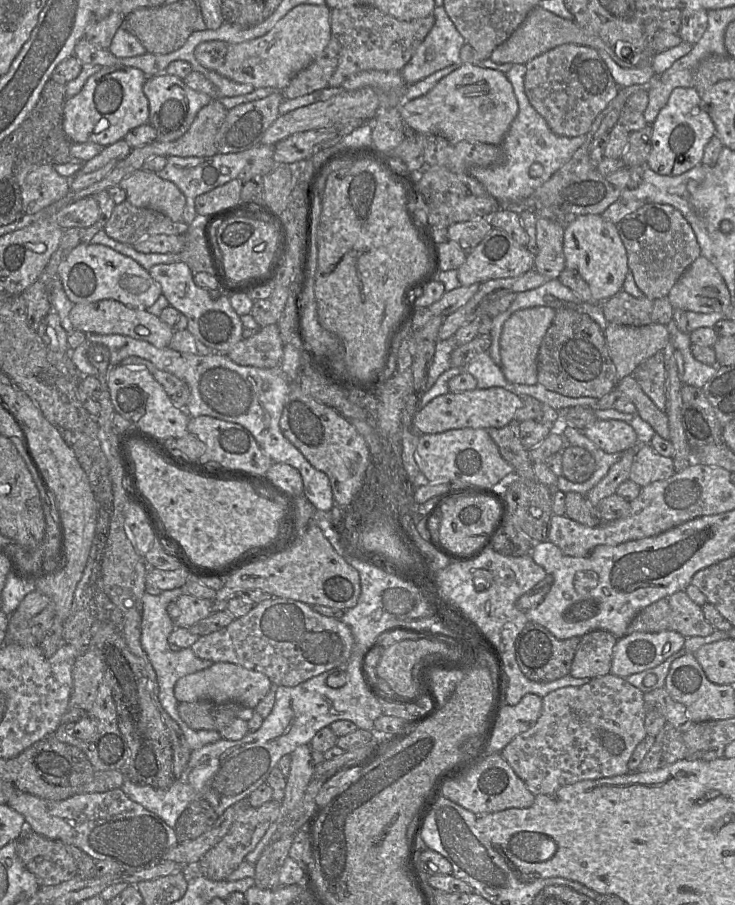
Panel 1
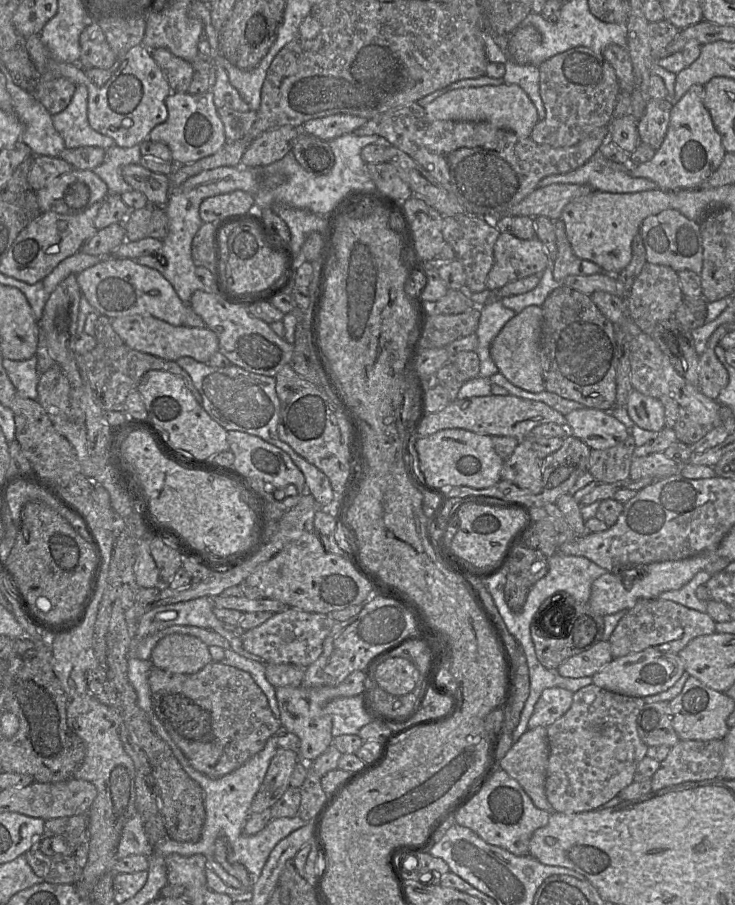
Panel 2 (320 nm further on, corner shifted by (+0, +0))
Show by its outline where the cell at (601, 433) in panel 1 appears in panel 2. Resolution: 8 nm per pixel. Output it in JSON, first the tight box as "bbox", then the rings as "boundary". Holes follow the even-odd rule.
{"bbox":[565,407,630,450],"boundary":[[[583,407],[572,410],[565,419],[569,434],[592,450],[614,447],[630,434],[630,430],[609,411]]]}

